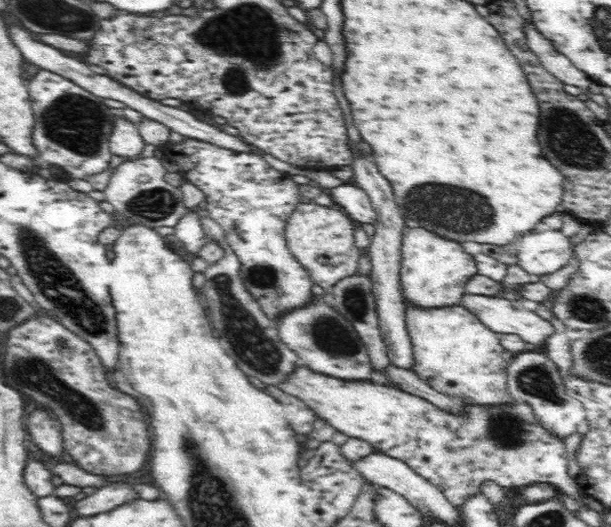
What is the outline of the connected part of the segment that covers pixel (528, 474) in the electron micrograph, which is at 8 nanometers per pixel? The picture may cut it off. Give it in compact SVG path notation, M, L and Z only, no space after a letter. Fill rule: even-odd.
M298 365L283 381L276 385L284 393L297 397L309 407L317 418L324 419L336 431L350 437L366 440L384 455L400 459L418 475L433 483L456 507L460 507L472 494L480 494L484 481L494 481L502 487L518 487L549 483L572 497L582 494L576 478L568 474L568 452L564 439L558 439L539 425L533 409L525 401L512 405L470 405L464 403L464 413L454 415L440 411L429 401L399 388L384 384L379 378L371 381L348 381L331 375L316 373L305 365Z

